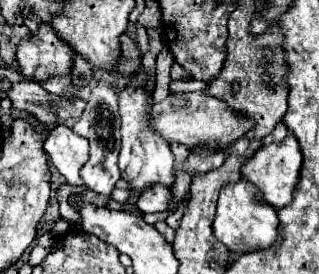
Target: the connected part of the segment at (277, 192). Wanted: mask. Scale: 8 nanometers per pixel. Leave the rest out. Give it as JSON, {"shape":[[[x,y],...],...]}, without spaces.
{"shape":[[[289,132],[283,138],[283,142],[279,142],[279,144],[261,146],[255,152],[255,156],[243,164],[241,176],[259,188],[263,200],[267,200],[275,210],[281,210],[283,206],[289,206],[289,202],[293,202],[293,194],[297,190],[297,184],[299,184],[301,166],[303,166],[301,146],[297,144],[297,138]]]}

